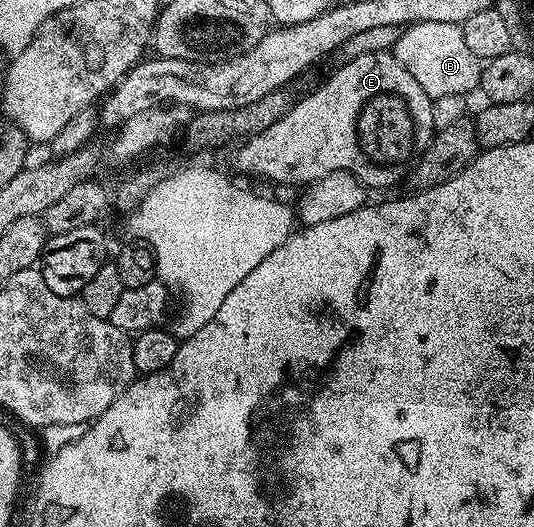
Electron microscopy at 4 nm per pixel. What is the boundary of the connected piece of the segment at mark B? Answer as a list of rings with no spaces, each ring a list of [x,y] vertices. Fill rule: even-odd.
[[[424,21],[411,23],[399,34],[394,42],[392,53],[412,77],[416,77],[420,89],[428,93],[431,100],[445,95],[469,96],[470,91],[477,92],[482,81],[483,64],[470,52],[464,42],[464,33],[457,23],[444,21]]]

